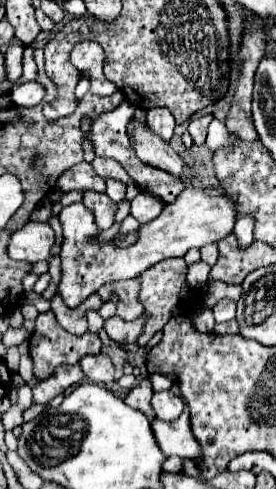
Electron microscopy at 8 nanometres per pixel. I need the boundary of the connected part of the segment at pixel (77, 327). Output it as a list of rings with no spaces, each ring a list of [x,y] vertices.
[[[57,294],[51,298],[51,310],[57,316],[57,322],[75,336],[81,336],[87,332],[87,312],[99,310],[101,304],[103,300],[99,294],[93,294],[91,298],[87,298],[79,308],[67,308]]]

